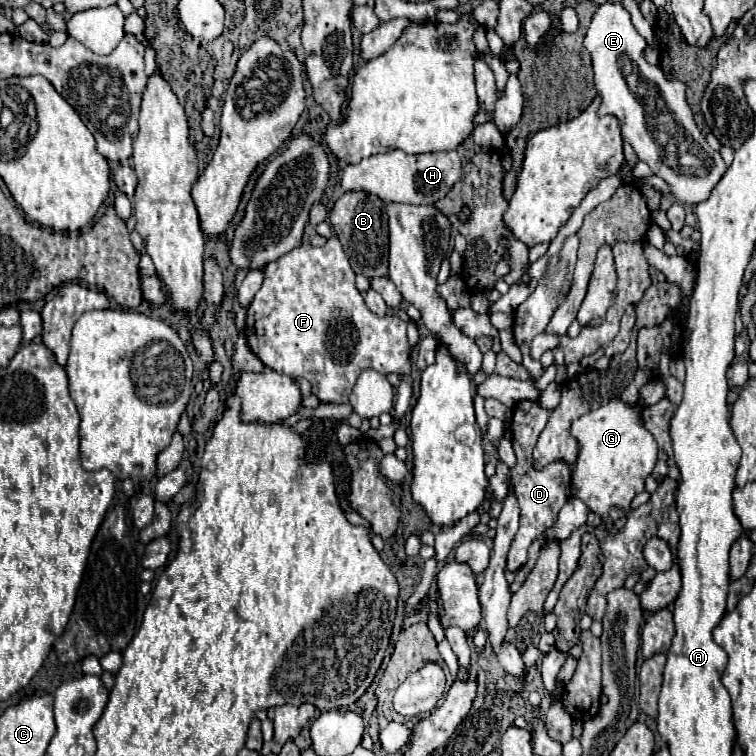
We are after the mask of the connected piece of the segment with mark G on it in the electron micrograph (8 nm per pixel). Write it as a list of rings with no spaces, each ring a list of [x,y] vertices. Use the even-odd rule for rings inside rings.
[[[625,403],[601,405],[571,425],[571,435],[579,443],[579,455],[571,477],[571,493],[579,497],[605,523],[613,523],[629,513],[629,505],[643,491],[645,479],[657,463],[653,435],[643,427],[641,407]]]

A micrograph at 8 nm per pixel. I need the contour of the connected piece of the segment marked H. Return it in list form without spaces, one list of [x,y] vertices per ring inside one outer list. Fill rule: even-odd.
[[[401,149],[365,157],[357,165],[347,165],[341,171],[343,191],[367,191],[381,197],[385,203],[413,203],[413,205],[433,205],[451,191],[451,187],[461,179],[461,159],[457,151],[407,155]]]

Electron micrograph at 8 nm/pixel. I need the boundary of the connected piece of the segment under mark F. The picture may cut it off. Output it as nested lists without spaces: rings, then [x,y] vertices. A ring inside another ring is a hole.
[[[331,237],[323,247],[313,247],[309,241],[303,241],[293,251],[269,263],[263,273],[265,281],[247,309],[245,335],[251,351],[263,361],[265,367],[283,375],[305,377],[313,385],[313,395],[321,403],[347,403],[347,395],[351,393],[359,371],[367,367],[383,375],[407,375],[411,371],[407,323],[393,315],[379,317],[367,309],[355,287],[355,273],[337,237]]]

